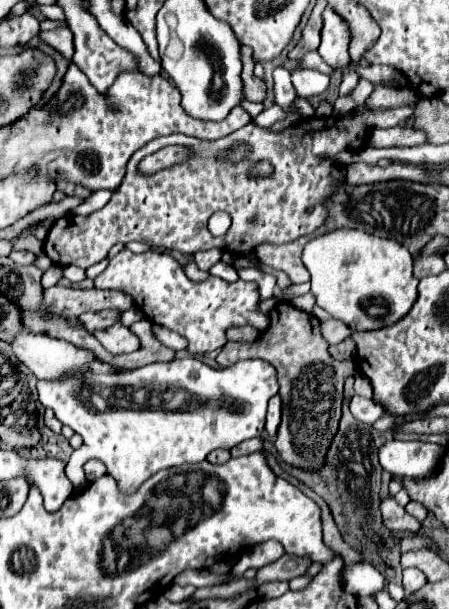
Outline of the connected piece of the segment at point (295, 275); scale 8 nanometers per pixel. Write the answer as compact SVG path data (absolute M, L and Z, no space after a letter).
M304 236L304 238L298 238L298 240L290 242L290 244L282 244L282 246L276 246L276 244L258 244L256 246L256 254L258 254L260 262L264 262L264 264L276 268L276 270L286 272L288 278L294 284L310 282L308 270L300 262L300 252L302 252L304 244L310 238L312 236Z

